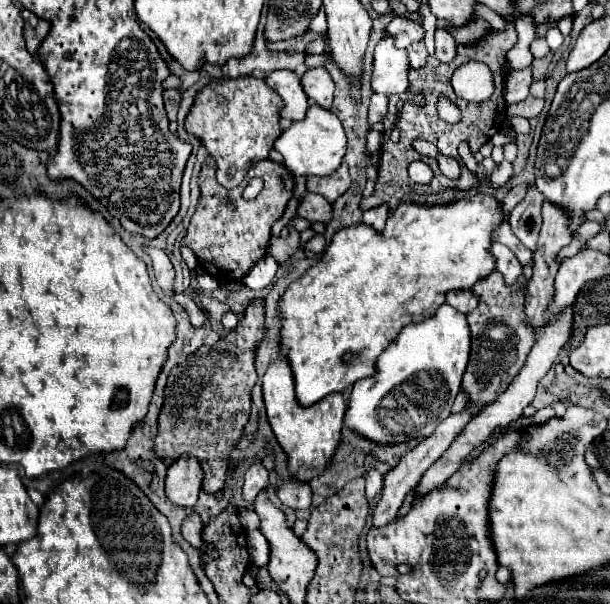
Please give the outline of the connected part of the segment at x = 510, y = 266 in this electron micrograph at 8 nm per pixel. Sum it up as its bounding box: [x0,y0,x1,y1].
[491,243,523,285]

